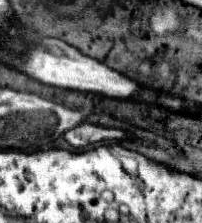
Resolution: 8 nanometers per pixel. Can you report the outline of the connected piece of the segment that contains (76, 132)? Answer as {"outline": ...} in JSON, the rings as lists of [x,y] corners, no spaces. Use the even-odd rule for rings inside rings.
{"outline":[[[82,123],[82,125],[76,125],[72,129],[68,129],[64,133],[64,139],[72,145],[72,147],[84,147],[84,145],[90,145],[90,143],[98,143],[102,139],[124,139],[126,133],[122,129],[108,129],[108,127],[102,127],[102,125],[92,125],[92,123]]]}

